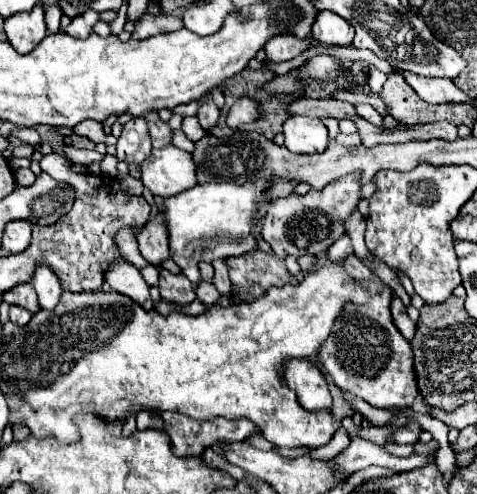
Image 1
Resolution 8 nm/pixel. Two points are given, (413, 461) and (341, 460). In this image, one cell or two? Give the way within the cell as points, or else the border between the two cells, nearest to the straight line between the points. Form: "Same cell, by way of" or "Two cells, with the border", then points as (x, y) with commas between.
Same cell, by way of (410, 464), (365, 451)

